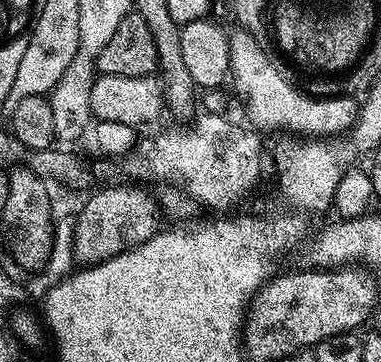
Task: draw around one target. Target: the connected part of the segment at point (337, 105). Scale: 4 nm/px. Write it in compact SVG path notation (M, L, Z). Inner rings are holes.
M235 30L229 33L230 37L230 80L234 88L238 91L240 99L246 103L246 112L250 115L250 120L258 128L283 128L283 133L297 134L302 138L334 138L338 132L349 133L354 127L354 121L358 119L359 101L353 95L341 94L334 96L331 100L309 100L306 96L301 96L284 77L278 73L278 68L262 53L261 48L249 31Z

